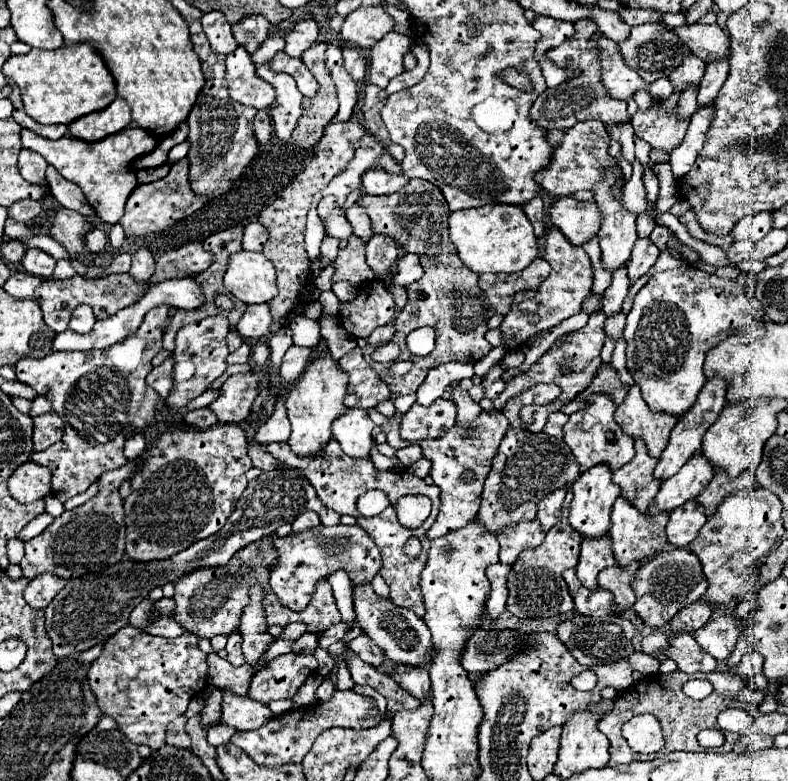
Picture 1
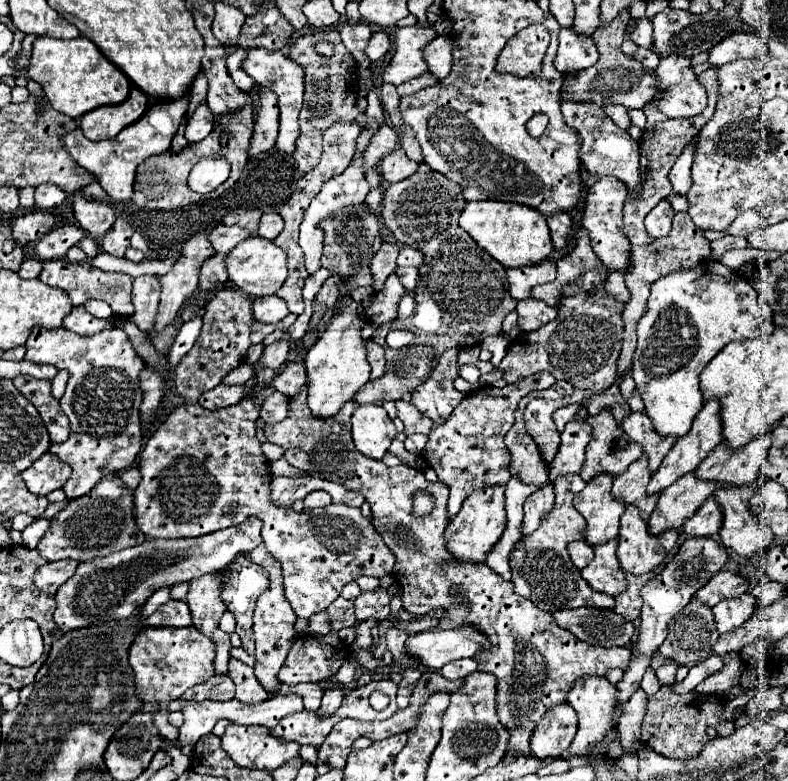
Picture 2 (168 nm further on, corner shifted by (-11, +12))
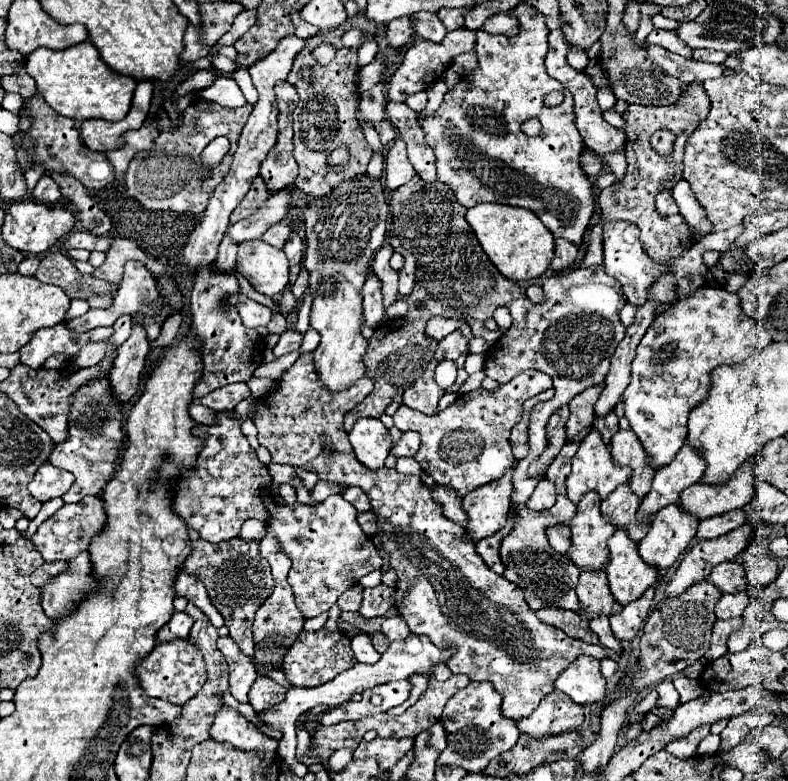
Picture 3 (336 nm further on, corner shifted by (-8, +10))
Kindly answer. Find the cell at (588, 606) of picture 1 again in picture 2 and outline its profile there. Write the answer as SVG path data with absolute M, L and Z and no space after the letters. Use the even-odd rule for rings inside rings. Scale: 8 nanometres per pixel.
M585 540L571 542L571 546L567 546L567 550L569 550L569 556L577 568L587 566L594 558L593 548Z

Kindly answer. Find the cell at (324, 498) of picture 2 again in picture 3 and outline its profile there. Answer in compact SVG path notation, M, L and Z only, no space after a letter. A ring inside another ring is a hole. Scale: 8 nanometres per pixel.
M318 480L318 484L316 484L316 486L314 486L314 490L310 492L310 496L312 496L312 500L314 500L314 502L322 502L322 500L326 500L328 496L338 494L338 492L340 492L340 486L338 486L338 484Z

